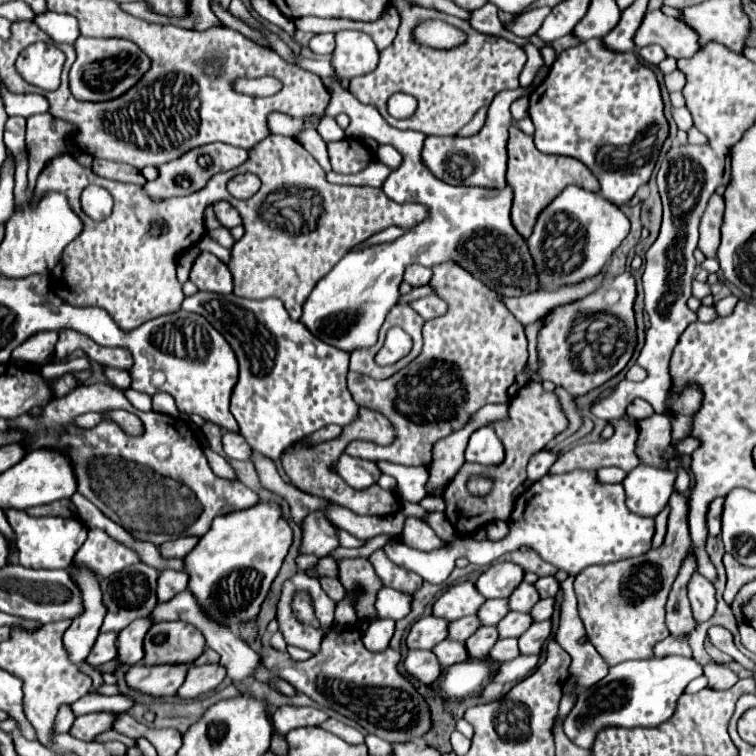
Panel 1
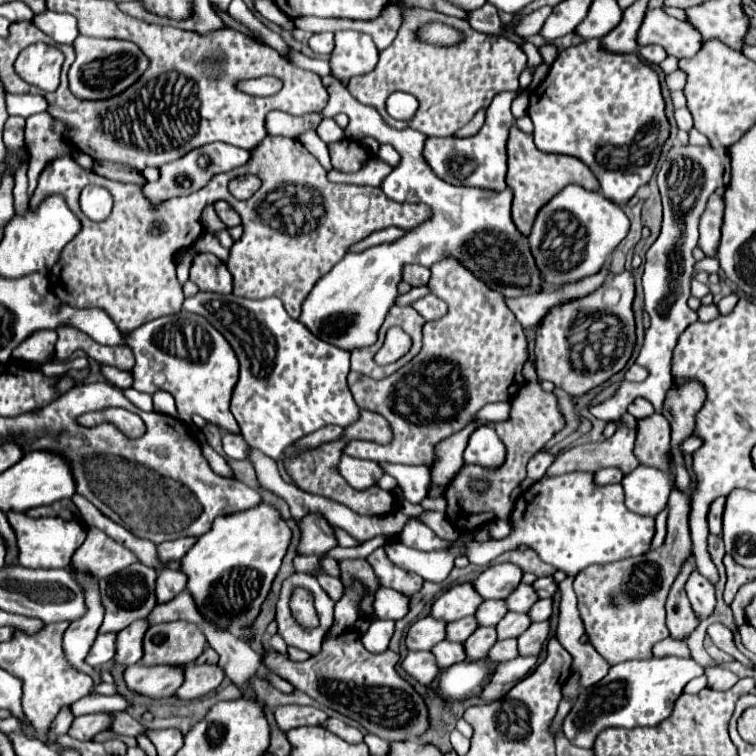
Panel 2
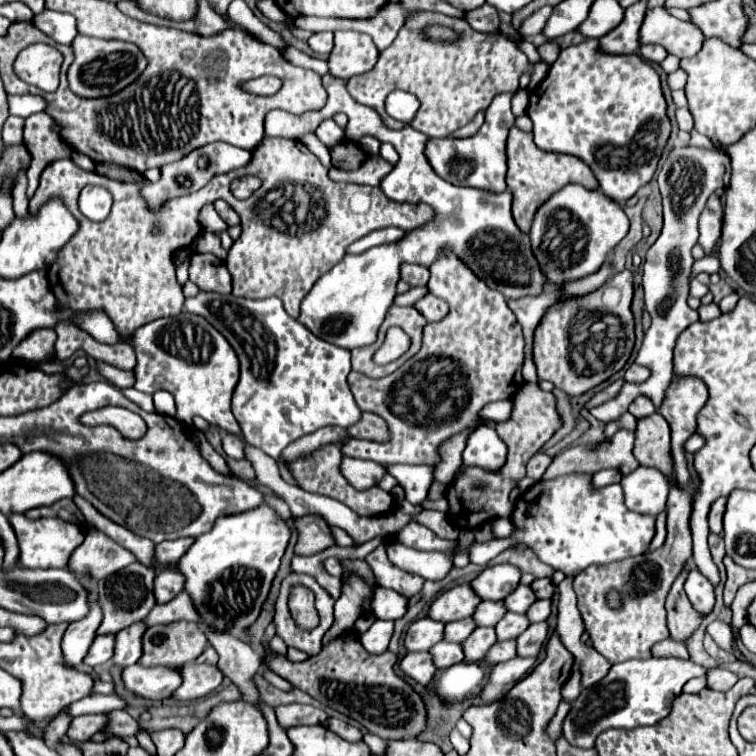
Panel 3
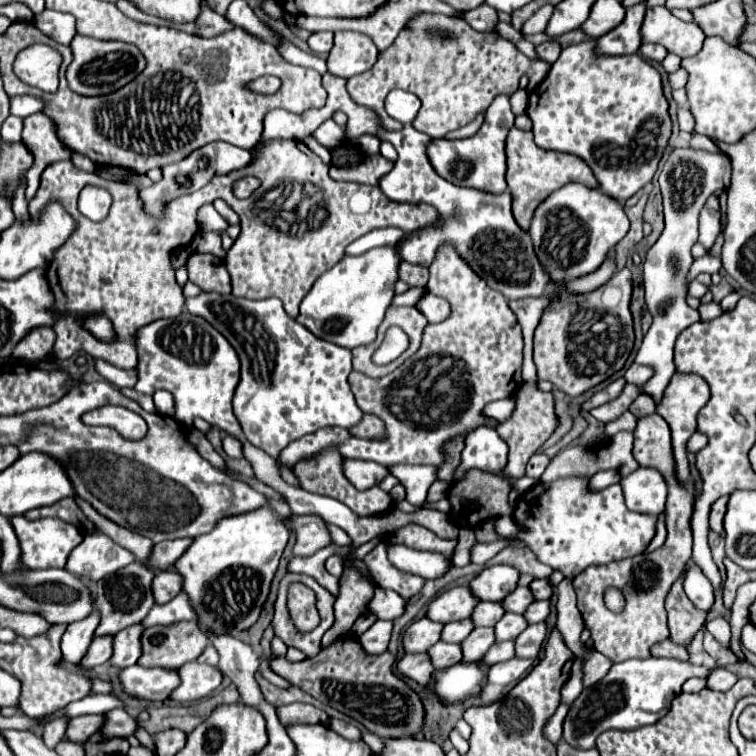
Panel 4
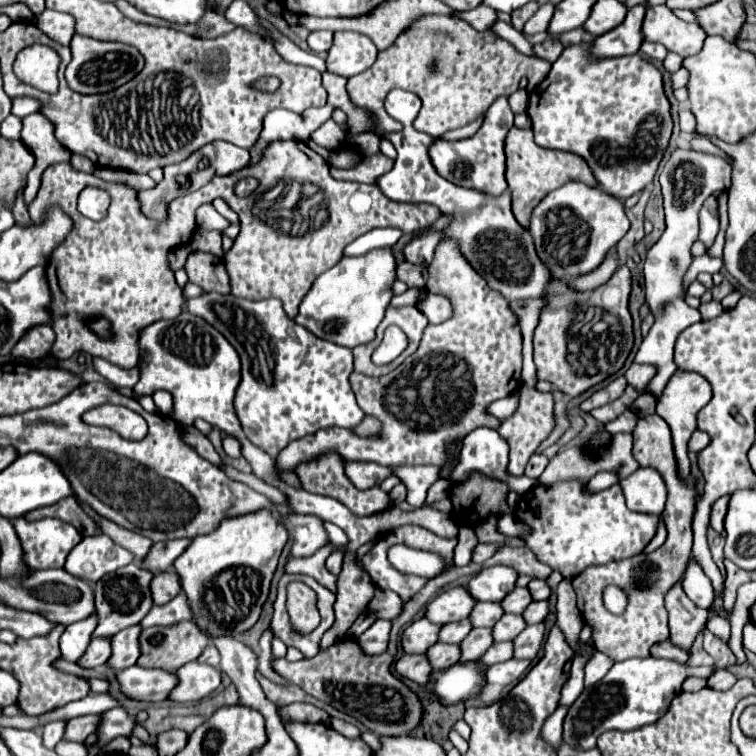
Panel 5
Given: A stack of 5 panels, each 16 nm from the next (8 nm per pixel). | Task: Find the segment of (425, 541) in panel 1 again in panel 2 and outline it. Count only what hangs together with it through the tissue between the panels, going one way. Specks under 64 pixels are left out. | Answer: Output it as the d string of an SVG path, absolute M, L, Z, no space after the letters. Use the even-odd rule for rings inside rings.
M416 518L408 520L404 530L398 534L398 538L402 544L408 544L410 548L416 550L442 550L450 546L450 542L440 540L428 526L424 526L424 522Z

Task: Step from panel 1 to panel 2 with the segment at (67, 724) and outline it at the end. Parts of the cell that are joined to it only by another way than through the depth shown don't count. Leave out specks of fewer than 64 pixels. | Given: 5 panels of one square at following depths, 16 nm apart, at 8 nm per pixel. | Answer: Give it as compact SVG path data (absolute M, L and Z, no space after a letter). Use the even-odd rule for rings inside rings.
M62 706L60 712L58 712L58 716L56 716L56 720L54 720L54 724L52 724L52 730L56 732L56 736L66 734L68 728L72 726L72 720L74 720L74 716L72 716L70 708L68 706Z

